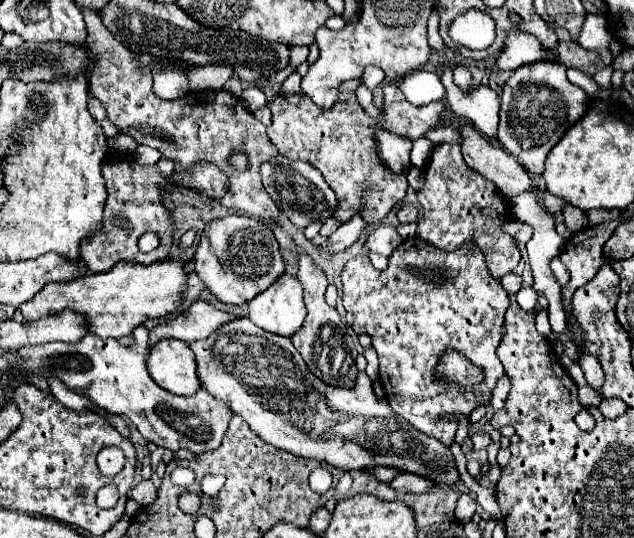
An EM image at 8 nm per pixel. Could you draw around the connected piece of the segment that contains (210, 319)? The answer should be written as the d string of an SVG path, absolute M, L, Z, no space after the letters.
M196 300L188 310L168 320L168 338L180 338L184 342L202 340L210 332L214 332L220 324L226 324L228 320L234 320L234 318L236 316L230 312L216 310L208 302Z

